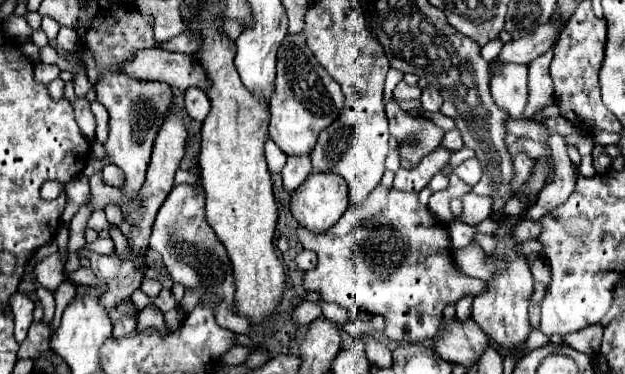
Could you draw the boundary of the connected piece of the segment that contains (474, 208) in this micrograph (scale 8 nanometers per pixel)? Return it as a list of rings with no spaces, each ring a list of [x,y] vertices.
[[[465,194],[463,196],[463,214],[465,218],[487,218],[493,210],[493,196],[477,196],[477,194]]]

